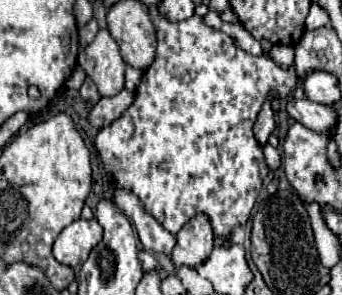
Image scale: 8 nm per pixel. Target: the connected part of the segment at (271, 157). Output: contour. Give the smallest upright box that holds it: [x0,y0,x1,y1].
[263,143,281,169]

